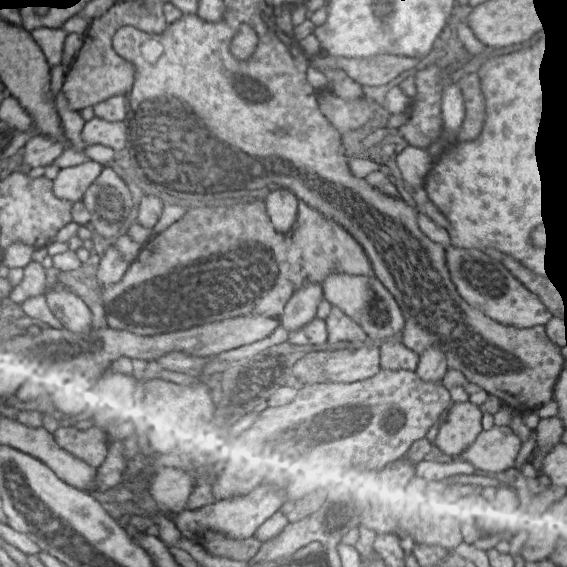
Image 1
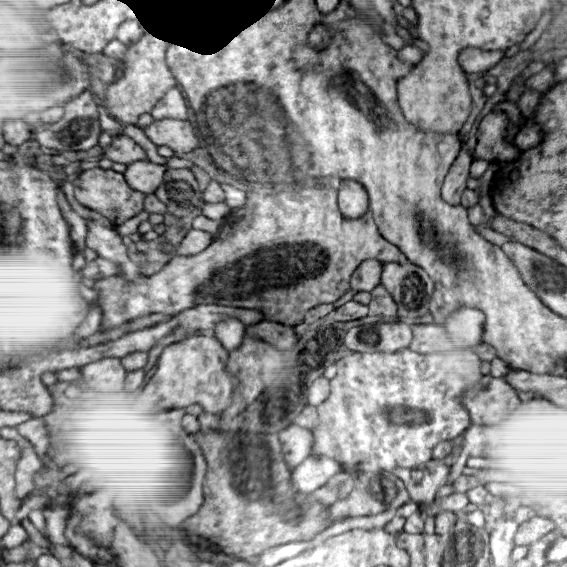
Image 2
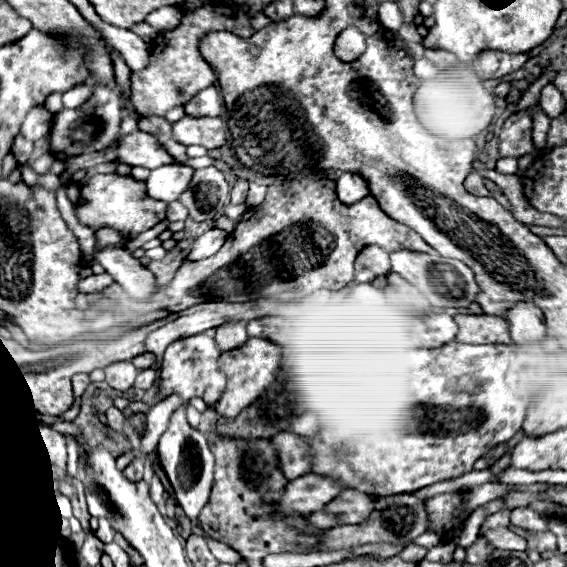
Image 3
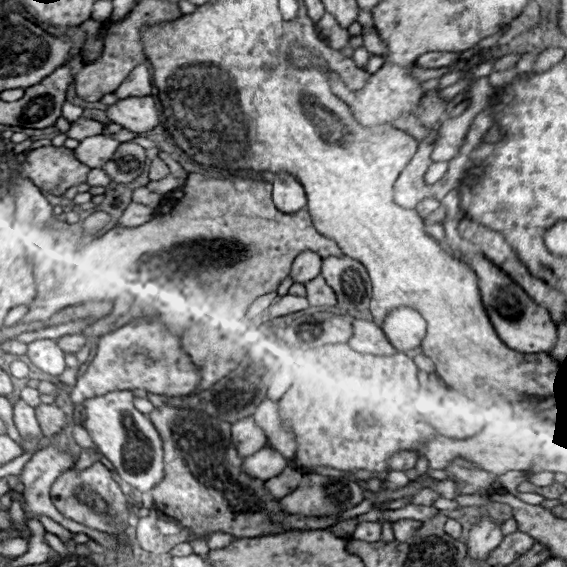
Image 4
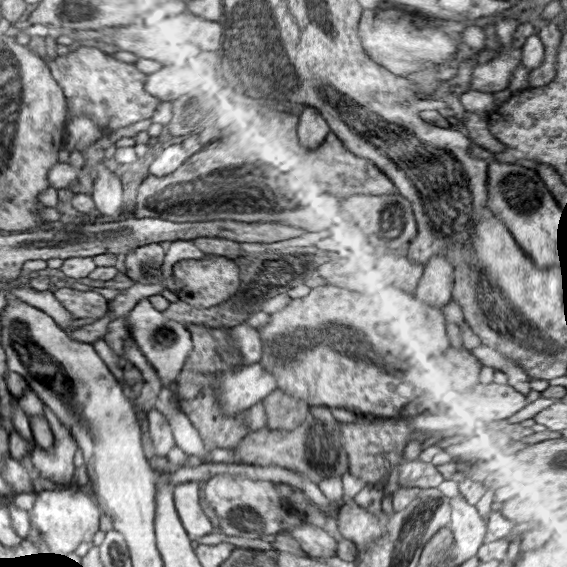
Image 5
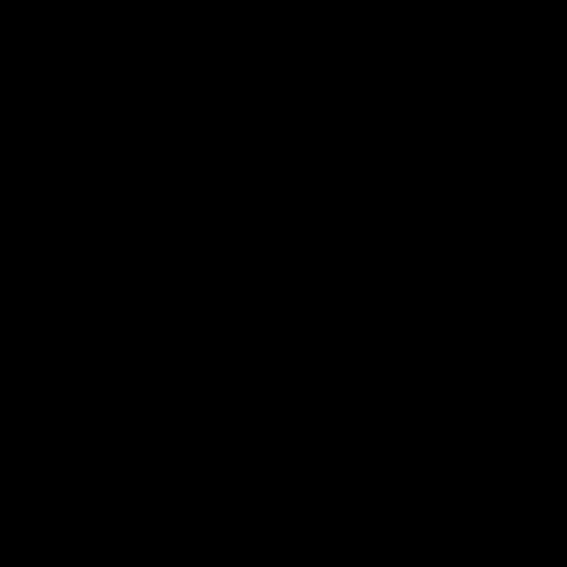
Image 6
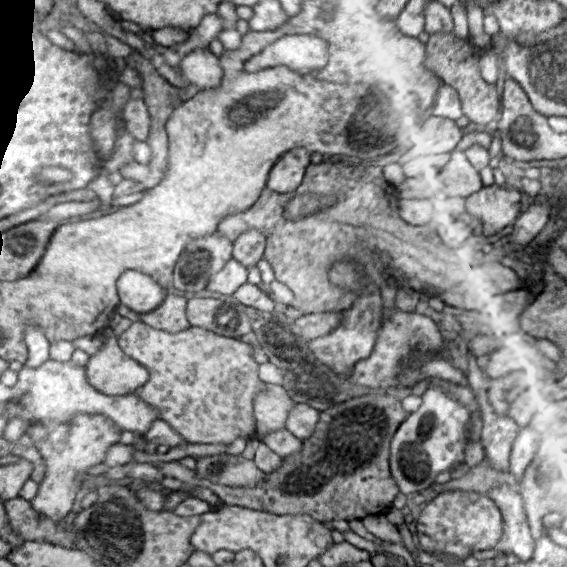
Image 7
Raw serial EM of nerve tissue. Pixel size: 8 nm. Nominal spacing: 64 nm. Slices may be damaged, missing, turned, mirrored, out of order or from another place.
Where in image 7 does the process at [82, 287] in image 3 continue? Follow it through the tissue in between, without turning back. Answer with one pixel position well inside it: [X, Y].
[494, 279]

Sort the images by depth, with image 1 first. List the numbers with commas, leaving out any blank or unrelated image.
1, 5, 3, 2, 4, 7

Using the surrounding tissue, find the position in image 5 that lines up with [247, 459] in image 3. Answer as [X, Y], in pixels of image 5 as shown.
[224, 339]

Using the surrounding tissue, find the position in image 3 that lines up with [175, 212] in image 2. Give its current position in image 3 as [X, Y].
[200, 214]

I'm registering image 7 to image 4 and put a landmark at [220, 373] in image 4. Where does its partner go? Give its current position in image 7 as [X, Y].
[339, 369]

